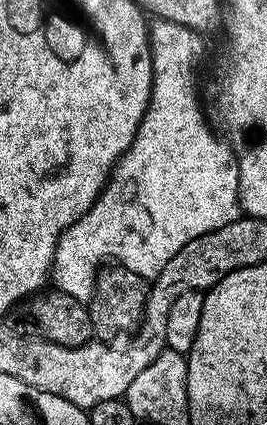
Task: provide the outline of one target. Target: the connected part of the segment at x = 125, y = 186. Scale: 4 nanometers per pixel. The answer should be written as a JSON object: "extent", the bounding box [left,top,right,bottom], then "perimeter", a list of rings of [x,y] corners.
{"extent":[50,19,241,303],"perimeter":[[[155,19],[150,22],[149,28],[153,59],[149,107],[137,127],[133,143],[115,164],[106,187],[93,207],[60,235],[55,262],[51,265],[50,280],[54,288],[84,303],[90,302],[93,295],[95,274],[108,263],[118,263],[145,279],[154,279],[161,267],[165,267],[165,263],[169,263],[169,259],[173,259],[173,255],[185,247],[185,243],[209,231],[217,231],[241,216],[239,160],[235,157],[235,150],[213,128],[209,117],[207,122],[203,105],[199,102],[199,93],[195,90],[195,68],[203,57],[204,38],[195,29],[172,21]]]}

